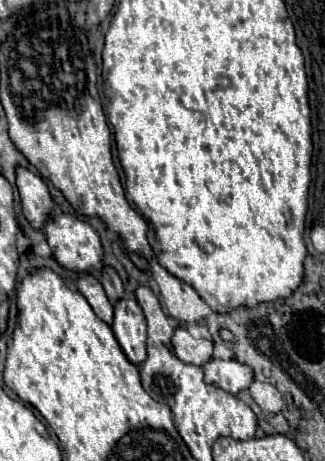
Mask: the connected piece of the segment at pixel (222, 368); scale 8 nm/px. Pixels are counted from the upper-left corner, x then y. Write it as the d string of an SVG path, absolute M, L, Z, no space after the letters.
M211 358L203 366L203 374L207 384L223 388L225 392L231 392L231 394L237 394L239 390L249 388L249 384L253 382L253 370L237 360Z

